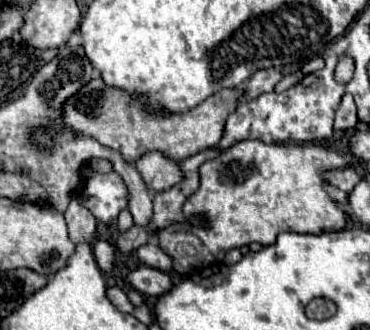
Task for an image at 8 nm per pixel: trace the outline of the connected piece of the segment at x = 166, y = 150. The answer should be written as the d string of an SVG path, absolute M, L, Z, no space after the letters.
M100 76L92 78L86 86L80 88L74 96L66 98L62 104L62 114L50 122L50 126L38 126L32 130L32 138L44 146L56 146L54 136L66 128L74 136L90 136L98 140L102 146L112 148L122 154L124 162L134 162L142 154L148 152L162 152L166 158L180 162L200 150L216 146L216 142L222 136L226 118L234 112L238 98L242 96L242 90L220 90L218 94L212 94L208 100L204 100L200 106L194 108L194 112L188 114L148 114L142 106L142 98L130 96L130 128L128 128L128 94L122 90L110 88L102 82Z

